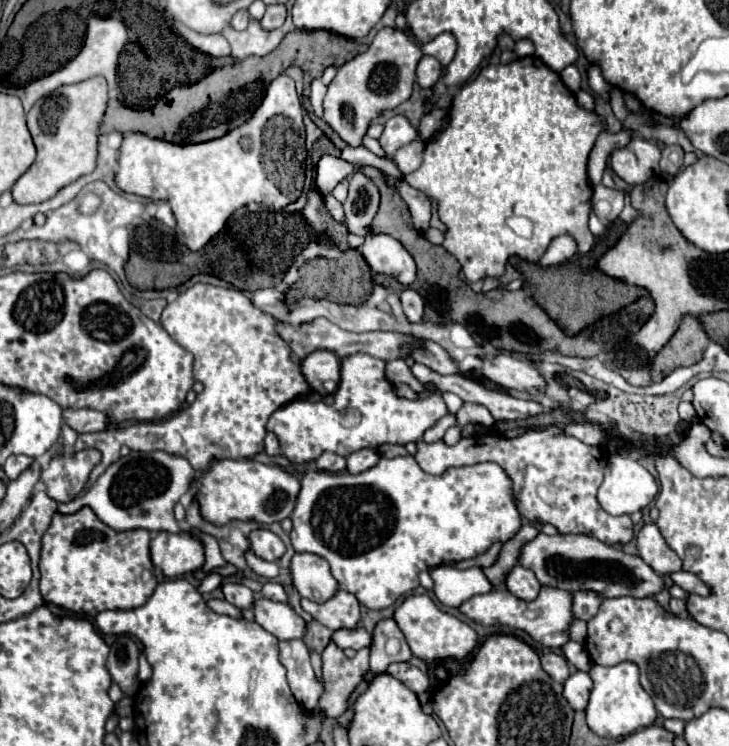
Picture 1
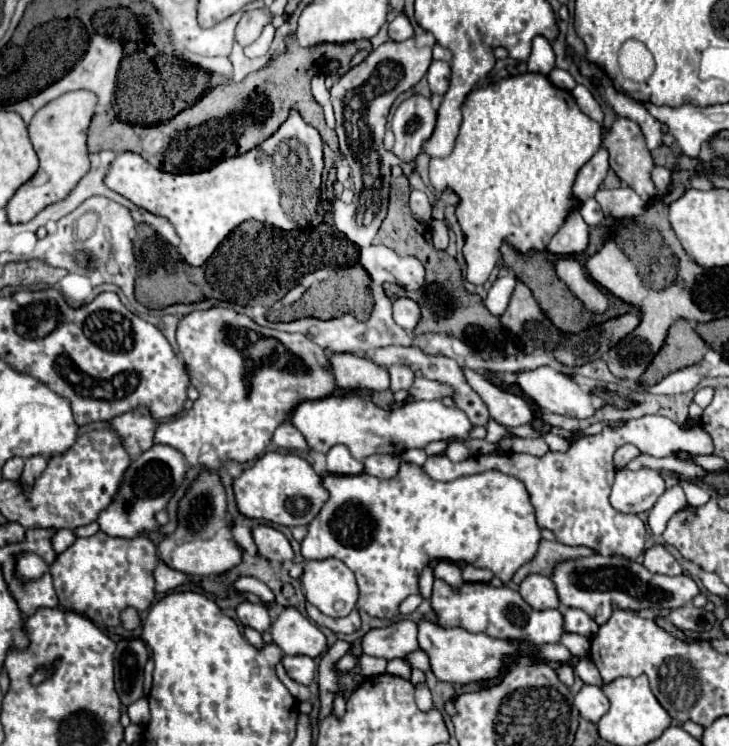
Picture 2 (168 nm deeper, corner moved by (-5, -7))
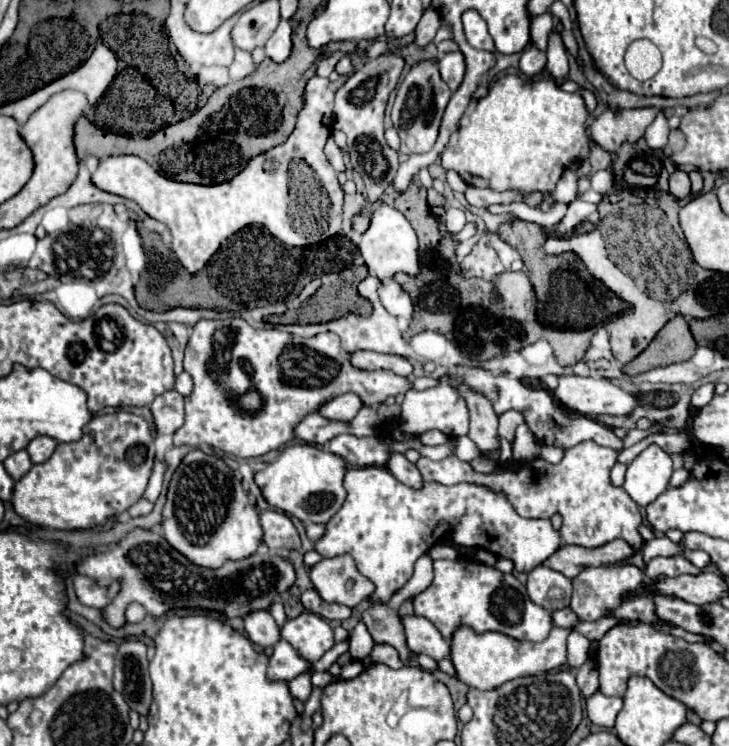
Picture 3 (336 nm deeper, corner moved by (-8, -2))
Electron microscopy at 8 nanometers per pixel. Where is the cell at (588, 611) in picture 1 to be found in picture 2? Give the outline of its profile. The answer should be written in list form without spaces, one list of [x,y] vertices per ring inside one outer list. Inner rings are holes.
[[[566,609],[566,613],[564,613],[564,629],[568,633],[578,633],[578,635],[584,635],[584,637],[594,637],[598,625],[582,609]]]

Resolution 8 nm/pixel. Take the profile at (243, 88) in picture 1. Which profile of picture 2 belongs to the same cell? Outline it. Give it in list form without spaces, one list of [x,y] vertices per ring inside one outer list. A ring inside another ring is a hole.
[[[288,37],[286,45],[286,53],[276,57],[268,67],[250,73],[240,83],[224,83],[212,87],[200,101],[196,101],[192,107],[182,109],[166,123],[140,127],[128,125],[116,119],[112,113],[98,113],[92,119],[88,131],[88,149],[92,153],[102,149],[112,149],[116,153],[134,151],[140,153],[154,167],[170,173],[204,171],[214,167],[224,157],[246,153],[252,147],[260,145],[278,129],[290,109],[298,109],[304,121],[318,129],[328,147],[338,153],[336,133],[324,123],[322,109],[310,93],[310,79],[318,75],[326,63],[340,61],[342,65],[346,65],[360,49],[366,49],[370,53],[372,45],[364,39],[354,43],[320,43],[314,47],[300,47],[294,37]]]

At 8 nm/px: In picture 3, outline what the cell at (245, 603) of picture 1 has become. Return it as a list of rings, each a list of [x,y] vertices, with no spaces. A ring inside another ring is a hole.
[[[257,610],[245,616],[245,630],[253,644],[261,648],[273,648],[279,642],[279,628],[267,610]]]

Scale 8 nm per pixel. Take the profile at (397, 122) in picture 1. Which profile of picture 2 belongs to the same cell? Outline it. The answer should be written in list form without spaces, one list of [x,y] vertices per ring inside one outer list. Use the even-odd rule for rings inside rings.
[[[414,95],[402,101],[390,123],[390,129],[396,137],[392,153],[402,161],[416,159],[424,141],[430,139],[434,125],[436,111],[430,99]]]

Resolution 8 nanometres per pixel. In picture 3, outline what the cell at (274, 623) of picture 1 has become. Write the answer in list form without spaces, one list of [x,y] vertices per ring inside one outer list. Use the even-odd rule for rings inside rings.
[[[305,612],[295,620],[287,620],[281,630],[281,638],[287,640],[299,652],[299,656],[309,662],[319,660],[335,644],[333,630],[327,620],[313,612]]]

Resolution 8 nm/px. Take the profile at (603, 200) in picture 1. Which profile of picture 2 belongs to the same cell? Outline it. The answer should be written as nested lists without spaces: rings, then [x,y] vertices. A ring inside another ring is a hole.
[[[626,185],[618,189],[602,187],[596,191],[594,199],[600,203],[608,219],[636,219],[646,209],[644,201]]]

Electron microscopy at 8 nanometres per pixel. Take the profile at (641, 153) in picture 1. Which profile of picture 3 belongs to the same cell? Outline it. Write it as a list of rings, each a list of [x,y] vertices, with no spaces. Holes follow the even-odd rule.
[[[607,108],[593,120],[593,142],[597,142],[607,152],[615,154],[623,142],[635,144],[645,128],[655,120],[659,108],[631,108],[631,110],[611,110]]]

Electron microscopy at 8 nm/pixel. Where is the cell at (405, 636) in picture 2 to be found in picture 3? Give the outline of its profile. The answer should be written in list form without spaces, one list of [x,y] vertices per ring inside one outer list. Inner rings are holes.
[[[403,616],[403,626],[407,636],[407,646],[415,654],[427,654],[437,662],[449,658],[451,644],[449,642],[445,644],[439,630],[429,620],[421,616]]]

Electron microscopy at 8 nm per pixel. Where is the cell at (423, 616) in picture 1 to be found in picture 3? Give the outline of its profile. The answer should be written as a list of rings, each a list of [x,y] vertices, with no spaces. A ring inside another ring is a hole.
[[[459,628],[451,638],[451,660],[461,682],[477,690],[495,690],[513,678],[537,676],[561,668],[567,662],[565,642],[569,632],[571,628],[553,628],[543,642],[521,642],[501,632],[475,634],[471,628]]]

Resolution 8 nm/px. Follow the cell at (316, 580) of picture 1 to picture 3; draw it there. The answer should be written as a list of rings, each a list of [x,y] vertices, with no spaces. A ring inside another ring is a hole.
[[[351,556],[323,558],[311,568],[311,582],[323,600],[351,608],[369,598],[375,590],[375,584],[357,570]]]

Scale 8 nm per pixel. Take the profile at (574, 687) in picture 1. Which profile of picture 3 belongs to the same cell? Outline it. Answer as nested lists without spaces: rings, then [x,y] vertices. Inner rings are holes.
[[[597,692],[595,696],[591,696],[587,700],[589,720],[593,724],[597,724],[601,728],[609,728],[609,730],[615,726],[615,718],[621,708],[623,708],[621,698],[609,698],[609,696],[603,696],[601,692]]]

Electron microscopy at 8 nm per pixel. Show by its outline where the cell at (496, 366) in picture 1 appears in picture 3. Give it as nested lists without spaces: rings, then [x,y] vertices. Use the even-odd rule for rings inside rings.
[[[561,376],[553,394],[565,408],[591,418],[599,414],[623,416],[641,406],[641,400],[635,394],[625,392],[621,386],[611,384],[605,378]]]

